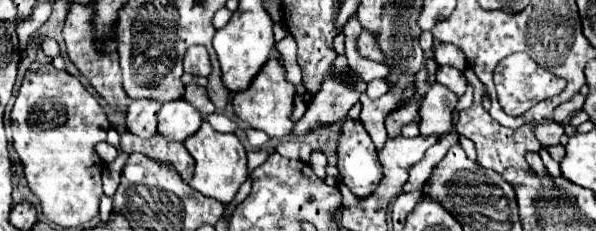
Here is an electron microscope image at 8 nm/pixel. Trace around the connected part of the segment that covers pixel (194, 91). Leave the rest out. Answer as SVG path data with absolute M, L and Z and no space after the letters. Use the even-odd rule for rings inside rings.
M191 83L191 85L187 85L185 97L189 99L189 103L193 103L193 107L197 107L197 111L201 111L203 121L207 121L205 117L207 117L209 113L215 111L215 107L213 107L213 105L209 103L209 99L207 99L207 91L205 91L205 87L199 87L199 85Z

